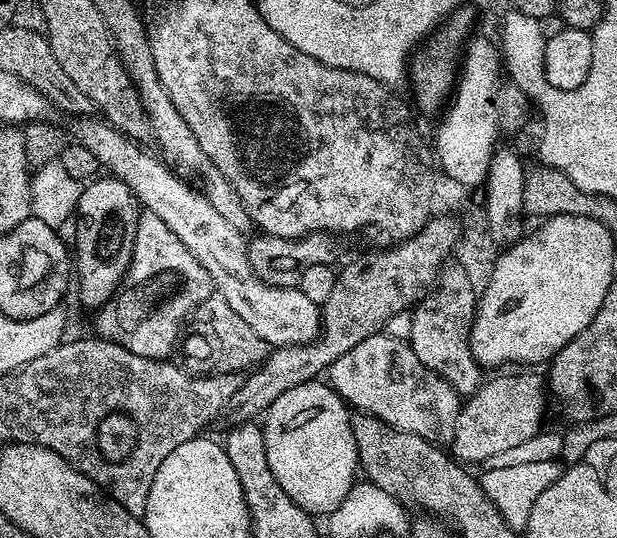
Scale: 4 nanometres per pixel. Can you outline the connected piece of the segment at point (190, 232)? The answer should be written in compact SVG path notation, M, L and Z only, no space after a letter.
M78 118L74 121L72 136L77 143L83 144L96 158L96 162L111 177L123 180L138 197L139 205L156 214L167 223L168 228L192 250L192 254L204 270L212 278L217 295L222 296L256 330L267 345L283 348L289 344L306 344L315 340L320 331L320 308L311 298L306 298L300 288L281 288L265 284L252 270L252 262L248 262L248 240L243 229L232 226L216 211L216 206L208 202L193 183L187 182L169 164L157 155L149 156L139 143L117 132L114 127L101 118Z

